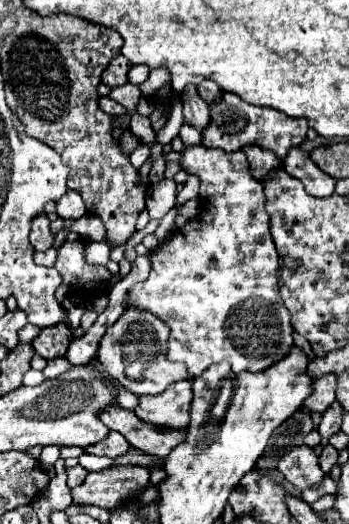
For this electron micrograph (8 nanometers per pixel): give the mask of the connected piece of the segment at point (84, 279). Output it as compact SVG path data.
M84 238L64 240L64 242L60 244L60 248L58 248L58 258L56 258L56 264L54 264L54 268L62 274L62 284L68 288L66 294L78 296L78 298L84 300L84 302L86 302L88 298L92 298L94 294L98 294L98 292L106 292L110 280L120 276L120 274L112 274L106 266L92 266L92 264L88 264L88 262L86 262L86 256L84 256L86 248L88 248L88 242L86 242Z

